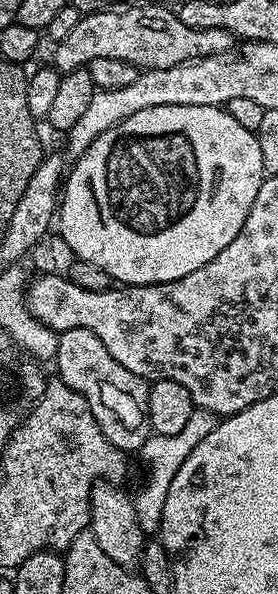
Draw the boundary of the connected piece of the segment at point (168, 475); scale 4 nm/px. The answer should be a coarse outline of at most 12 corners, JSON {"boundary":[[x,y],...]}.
{"boundary":[[194,408],[176,435],[141,445],[145,482],[133,497],[146,535],[161,528],[167,491],[219,418]]}

